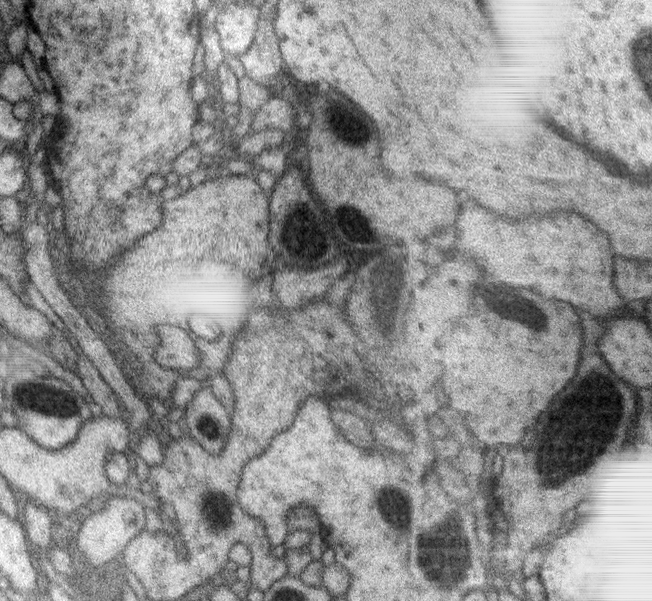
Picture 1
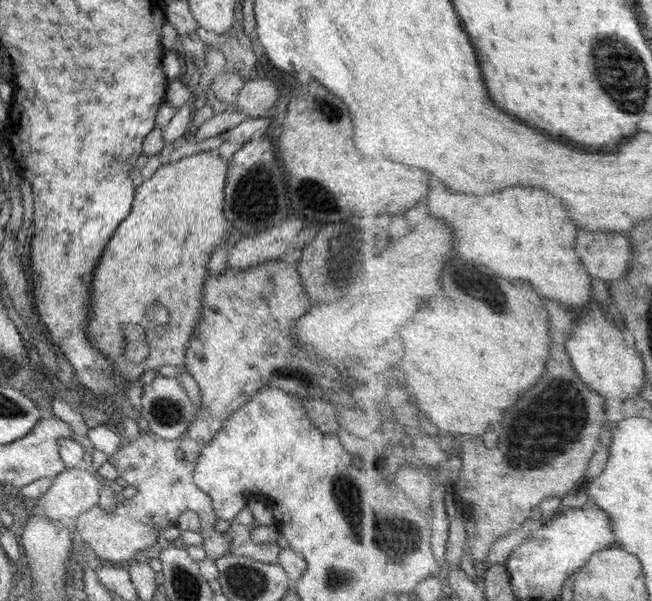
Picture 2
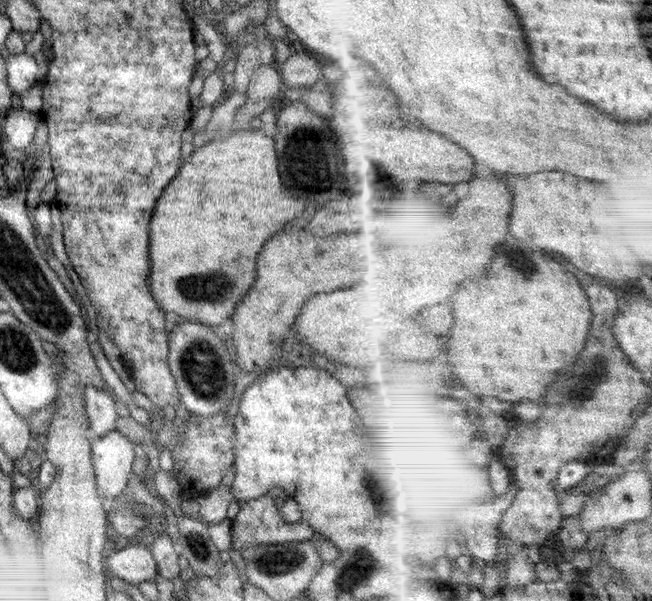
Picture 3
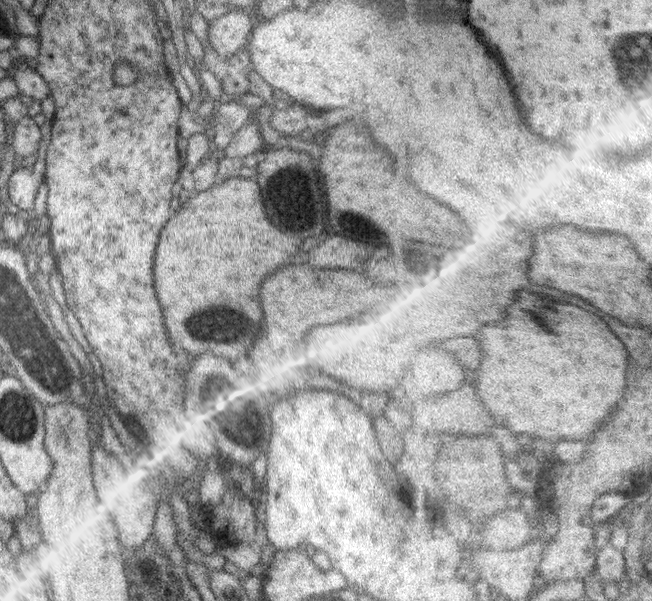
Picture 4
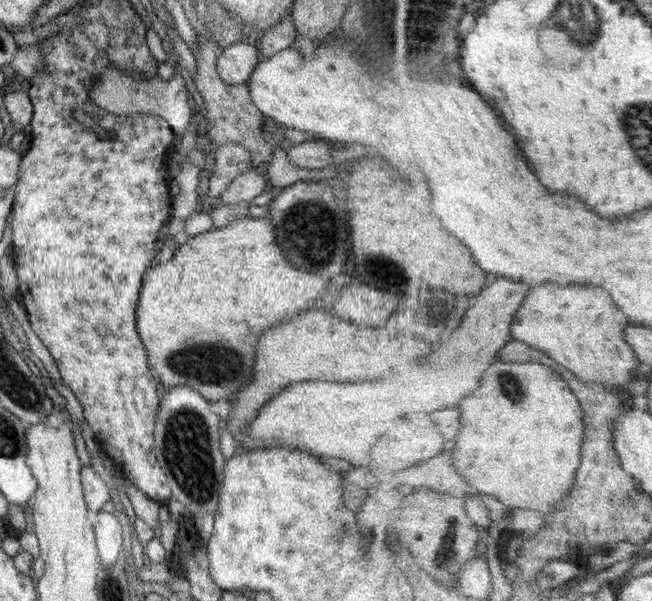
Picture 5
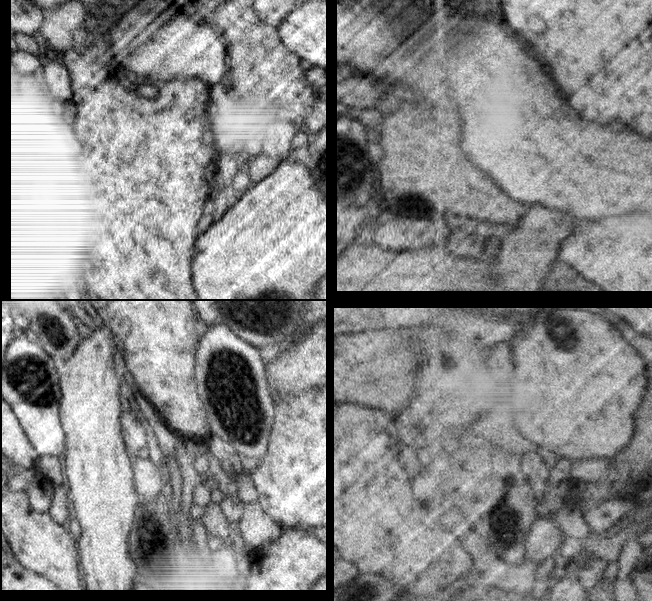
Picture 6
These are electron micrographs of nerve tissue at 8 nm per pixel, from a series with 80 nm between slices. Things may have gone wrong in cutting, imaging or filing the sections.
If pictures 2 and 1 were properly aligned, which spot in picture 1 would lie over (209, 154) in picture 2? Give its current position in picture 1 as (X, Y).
(248, 178)

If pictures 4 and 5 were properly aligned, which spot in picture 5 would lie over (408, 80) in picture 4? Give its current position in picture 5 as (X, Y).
(405, 118)

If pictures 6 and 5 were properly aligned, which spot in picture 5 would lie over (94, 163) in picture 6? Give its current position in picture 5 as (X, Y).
(38, 198)

